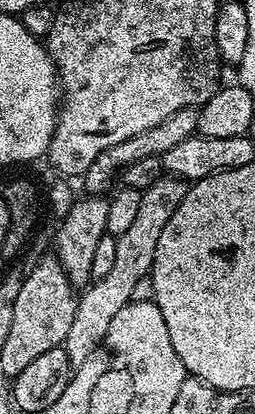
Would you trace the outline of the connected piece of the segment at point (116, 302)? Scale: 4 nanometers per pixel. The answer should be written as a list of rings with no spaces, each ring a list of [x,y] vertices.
[[[171,173],[165,174],[150,189],[139,192],[136,203],[136,212],[128,223],[124,232],[116,235],[116,254],[114,266],[106,277],[95,280],[91,285],[85,286],[79,292],[76,300],[76,312],[74,321],[70,325],[70,333],[66,333],[63,341],[63,349],[66,357],[72,362],[73,368],[83,365],[83,362],[98,349],[100,343],[106,337],[106,331],[110,321],[121,312],[127,303],[131,303],[139,289],[140,282],[149,278],[154,265],[154,249],[158,249],[158,237],[162,237],[162,229],[166,229],[166,221],[174,217],[174,209],[182,205],[186,197],[189,184],[175,179]]]

